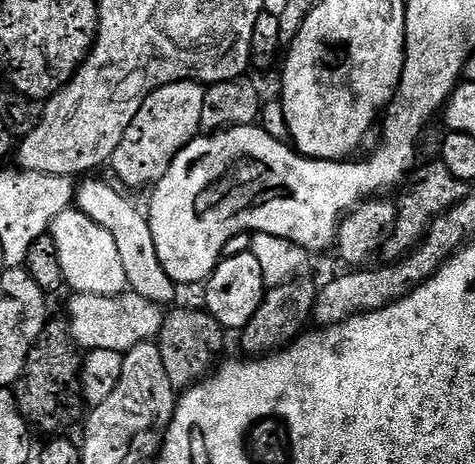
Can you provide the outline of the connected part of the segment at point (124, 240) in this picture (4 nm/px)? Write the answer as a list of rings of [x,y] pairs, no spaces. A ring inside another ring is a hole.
[[[94,178],[83,179],[81,181],[83,184],[78,188],[78,194],[76,193],[77,211],[83,212],[85,216],[92,218],[92,222],[96,222],[101,228],[108,230],[108,234],[112,234],[112,239],[116,241],[116,250],[120,253],[120,262],[124,262],[124,274],[126,275],[129,291],[135,292],[143,298],[154,300],[156,296],[154,293],[155,288],[163,281],[165,282],[167,275],[160,258],[156,254],[156,242],[152,242],[152,230],[150,229],[147,213],[143,209],[141,212],[128,197],[121,196],[117,192],[119,189],[113,183],[110,185],[105,184],[102,180],[90,179]]]

